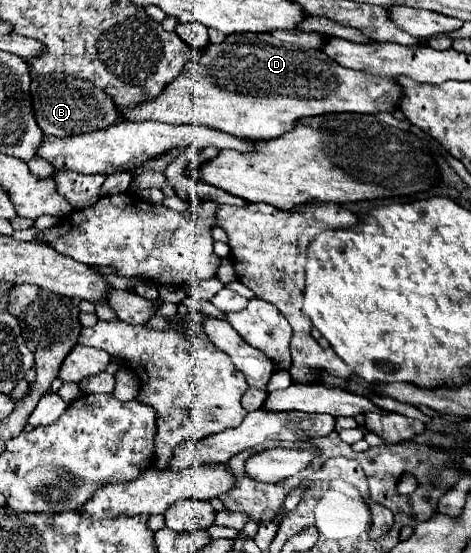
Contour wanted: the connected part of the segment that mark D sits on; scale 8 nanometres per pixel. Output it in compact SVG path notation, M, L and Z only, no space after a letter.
M229 34L221 44L209 44L197 58L189 60L181 74L169 82L157 98L139 102L135 108L117 108L119 120L141 122L157 120L165 124L201 124L213 130L249 140L271 140L293 128L293 122L303 116L319 116L329 112L389 112L397 108L401 88L393 78L371 76L339 66L321 50L305 50L285 44L271 34Z

